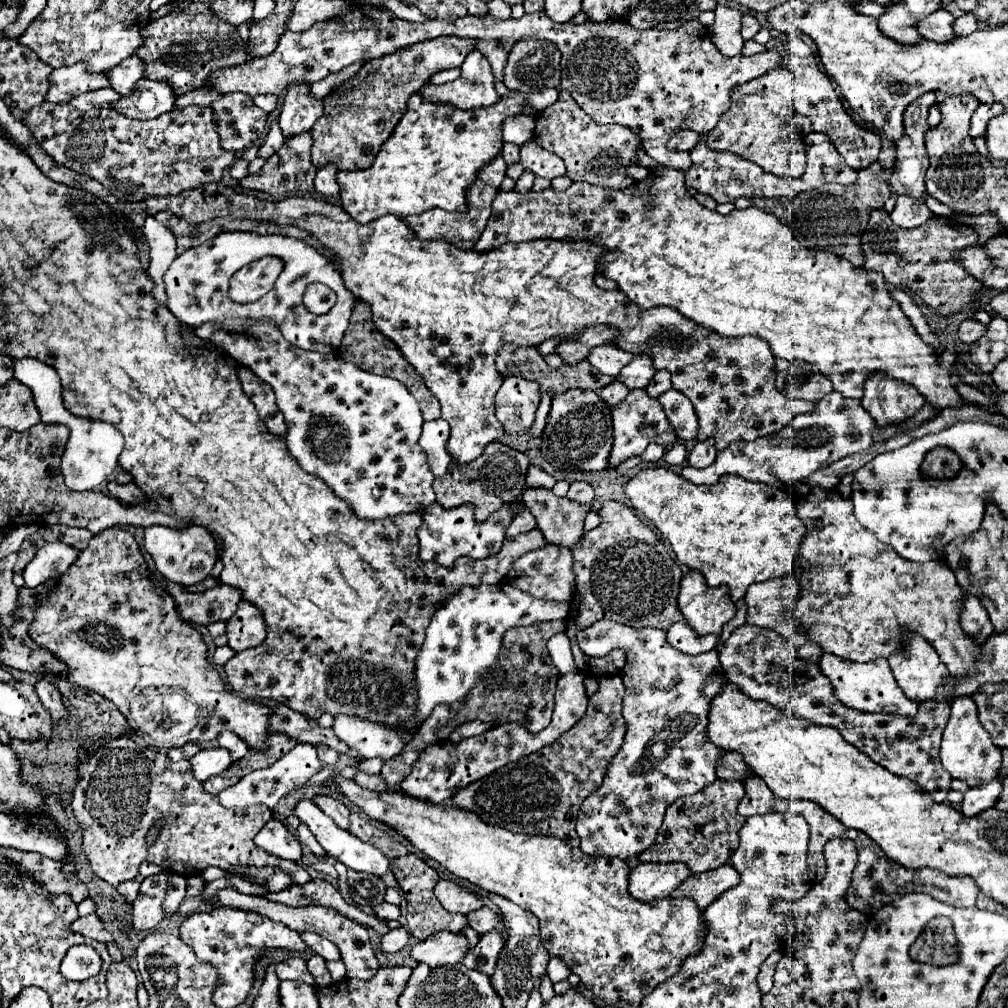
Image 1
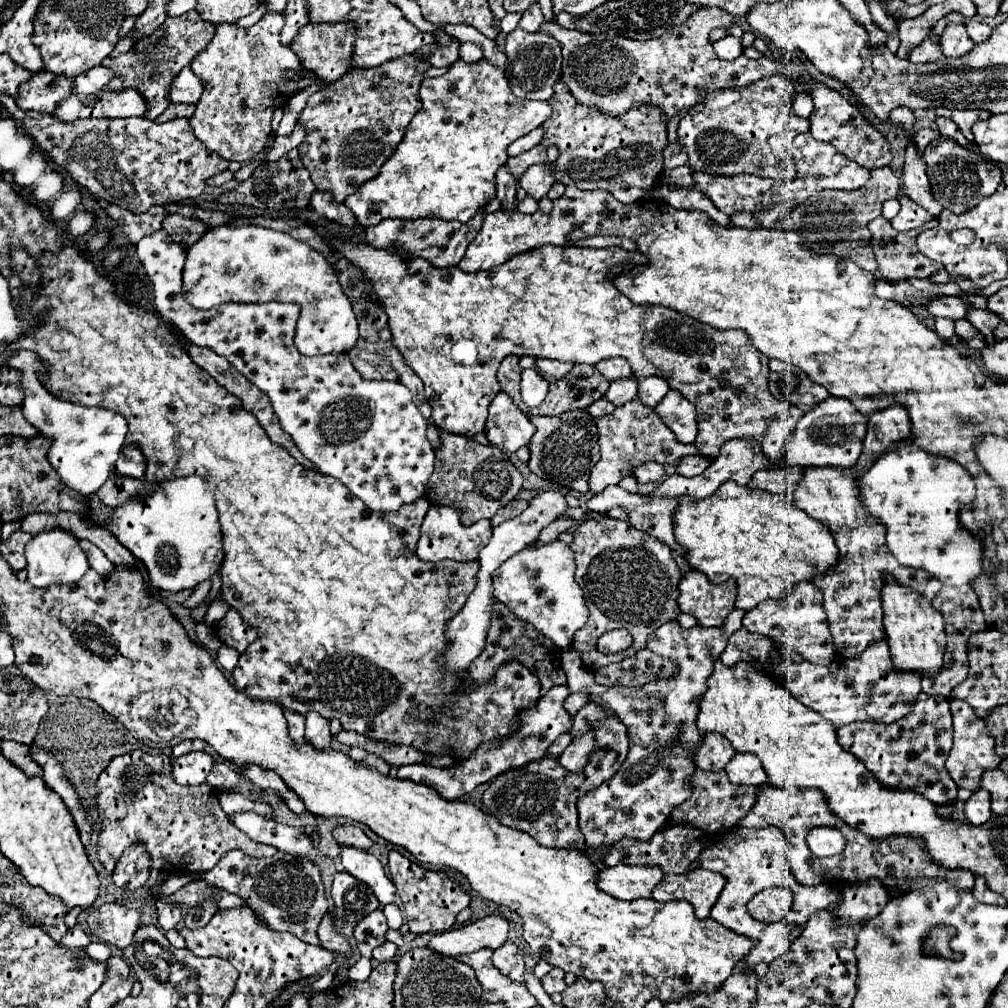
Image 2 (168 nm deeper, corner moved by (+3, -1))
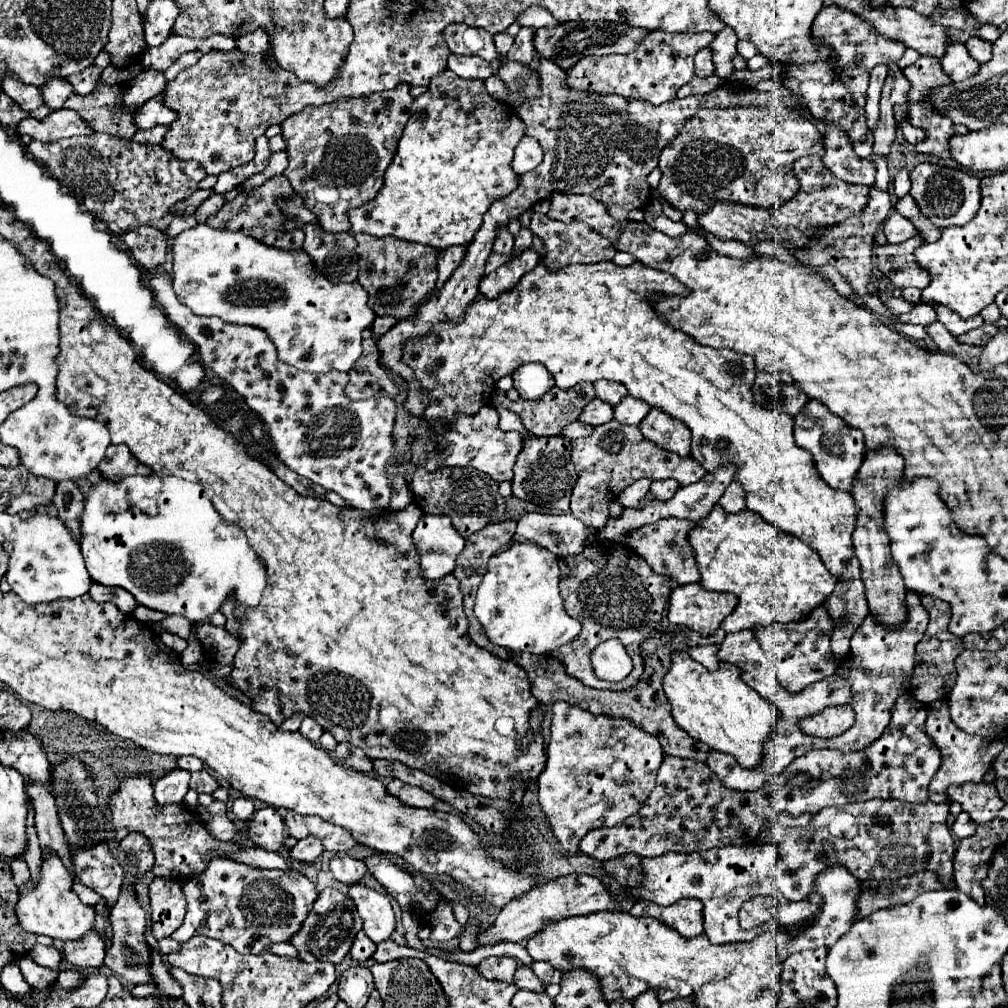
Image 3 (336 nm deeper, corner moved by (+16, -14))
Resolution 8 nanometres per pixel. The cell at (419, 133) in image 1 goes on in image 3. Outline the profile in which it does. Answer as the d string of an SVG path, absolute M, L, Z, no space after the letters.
M450 70L432 78L428 90L414 98L410 120L398 142L394 160L386 170L386 182L372 202L348 212L350 230L364 232L376 238L394 236L408 242L420 242L434 248L450 248L454 244L472 242L482 224L484 212L496 198L510 194L518 186L518 174L512 172L510 162L514 148L526 132L524 120L506 102L492 98L484 82L464 80Z

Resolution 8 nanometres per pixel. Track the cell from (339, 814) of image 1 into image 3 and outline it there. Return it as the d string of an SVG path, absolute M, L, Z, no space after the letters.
M336 854L330 860L330 872L334 874L336 880L350 886L360 882L360 878L366 874L366 864L350 854Z

